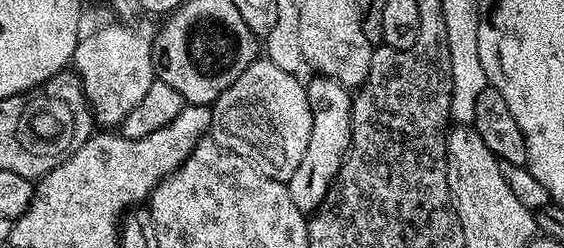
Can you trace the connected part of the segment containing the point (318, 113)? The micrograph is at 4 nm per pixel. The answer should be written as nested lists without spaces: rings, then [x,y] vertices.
[[[319,74],[313,77],[306,84],[312,115],[310,142],[306,145],[306,154],[302,154],[302,162],[298,162],[298,170],[294,170],[294,174],[286,182],[290,198],[294,198],[294,206],[298,206],[298,210],[305,214],[315,212],[326,198],[332,179],[338,174],[346,158],[352,137],[353,93],[343,88],[334,78]]]

